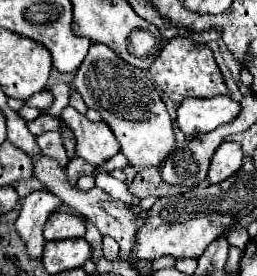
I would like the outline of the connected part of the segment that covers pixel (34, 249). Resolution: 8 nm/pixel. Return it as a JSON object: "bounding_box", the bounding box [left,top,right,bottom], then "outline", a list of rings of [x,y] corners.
{"bounding_box":[16,192,62,260],"outline":[[[32,192],[22,200],[22,210],[16,220],[16,230],[18,230],[20,238],[24,240],[26,254],[32,260],[42,256],[44,244],[46,244],[46,240],[42,236],[44,222],[60,204],[62,204],[60,198],[56,198],[54,194],[48,194],[48,192]]]}

